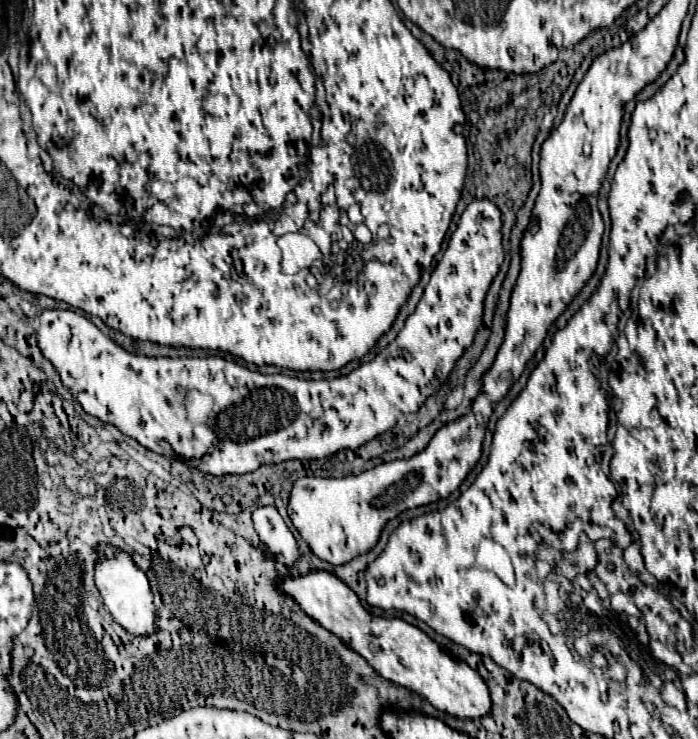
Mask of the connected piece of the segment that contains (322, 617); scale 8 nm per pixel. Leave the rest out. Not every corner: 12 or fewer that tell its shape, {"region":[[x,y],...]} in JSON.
{"region":[[329,571],[277,581],[383,679],[477,719],[483,679]]}

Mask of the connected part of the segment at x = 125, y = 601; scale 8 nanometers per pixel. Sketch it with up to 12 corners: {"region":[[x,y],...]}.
{"region":[[95,547],[95,585],[131,635],[157,631],[151,585],[131,553]]}

